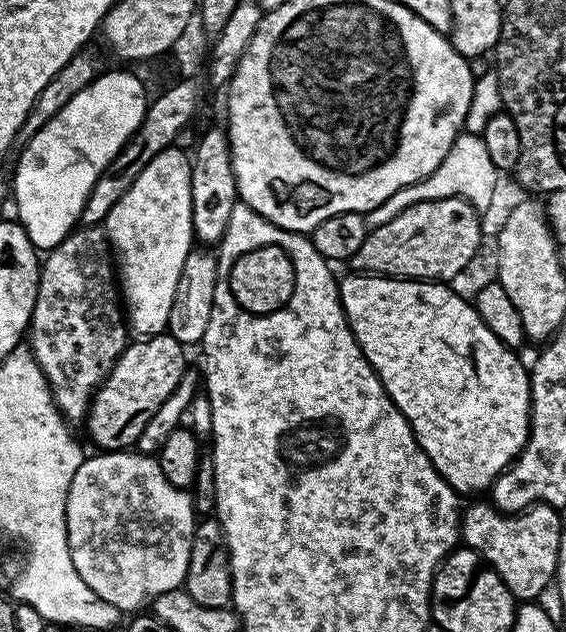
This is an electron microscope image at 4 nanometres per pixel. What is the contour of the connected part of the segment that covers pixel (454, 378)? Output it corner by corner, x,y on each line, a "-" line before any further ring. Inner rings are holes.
362,272
348,273
347,279
339,282
339,303
347,313
347,323
351,325
353,336
363,350
368,364
375,369
377,377
383,381
388,396
395,407
403,413
405,420
411,425
419,447
429,456
433,468
455,489
460,496
471,494
474,490
486,491
491,483
518,458
527,443
527,432
531,429
531,375
528,367
518,358
516,351
507,346
481,320
481,316
470,301
467,302
455,290
450,290
443,280
412,280
410,278
388,278

